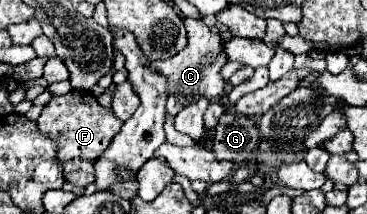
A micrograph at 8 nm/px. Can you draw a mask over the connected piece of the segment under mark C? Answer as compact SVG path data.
M185 18L185 30L187 30L187 46L167 60L151 62L151 66L157 72L163 72L169 78L169 98L167 98L167 114L175 116L183 106L191 104L199 98L215 98L223 92L225 80L221 76L221 68L229 62L223 54L223 38L219 34L209 32L209 28L203 24L203 20L197 18Z

